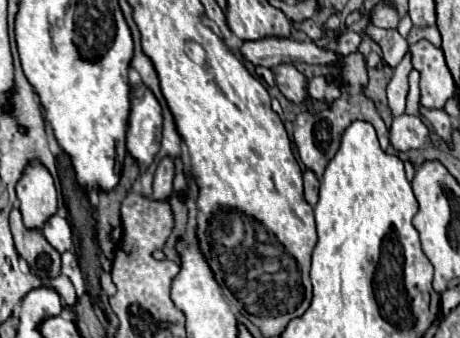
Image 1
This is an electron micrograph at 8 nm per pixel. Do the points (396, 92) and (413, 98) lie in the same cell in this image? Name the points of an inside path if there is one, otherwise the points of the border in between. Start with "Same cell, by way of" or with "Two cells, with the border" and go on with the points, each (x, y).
Two cells, with the border (406, 112), (406, 100), (409, 92), (408, 76), (411, 72), (411, 69), (414, 68)

